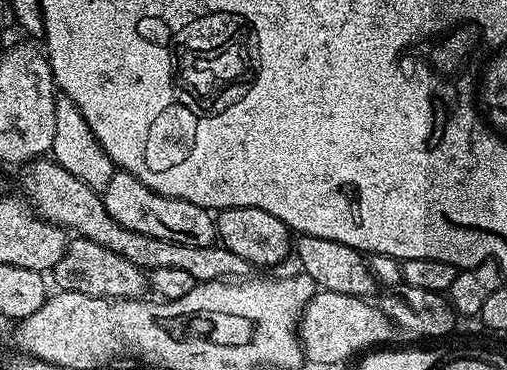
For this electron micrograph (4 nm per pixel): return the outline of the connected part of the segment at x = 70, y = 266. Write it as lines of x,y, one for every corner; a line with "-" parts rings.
80,236
68,239
65,255
51,272
51,282
57,285
54,287
58,291
83,292
83,296
100,298
139,298
147,290
147,274
140,266
111,252
111,248
103,248
103,244

